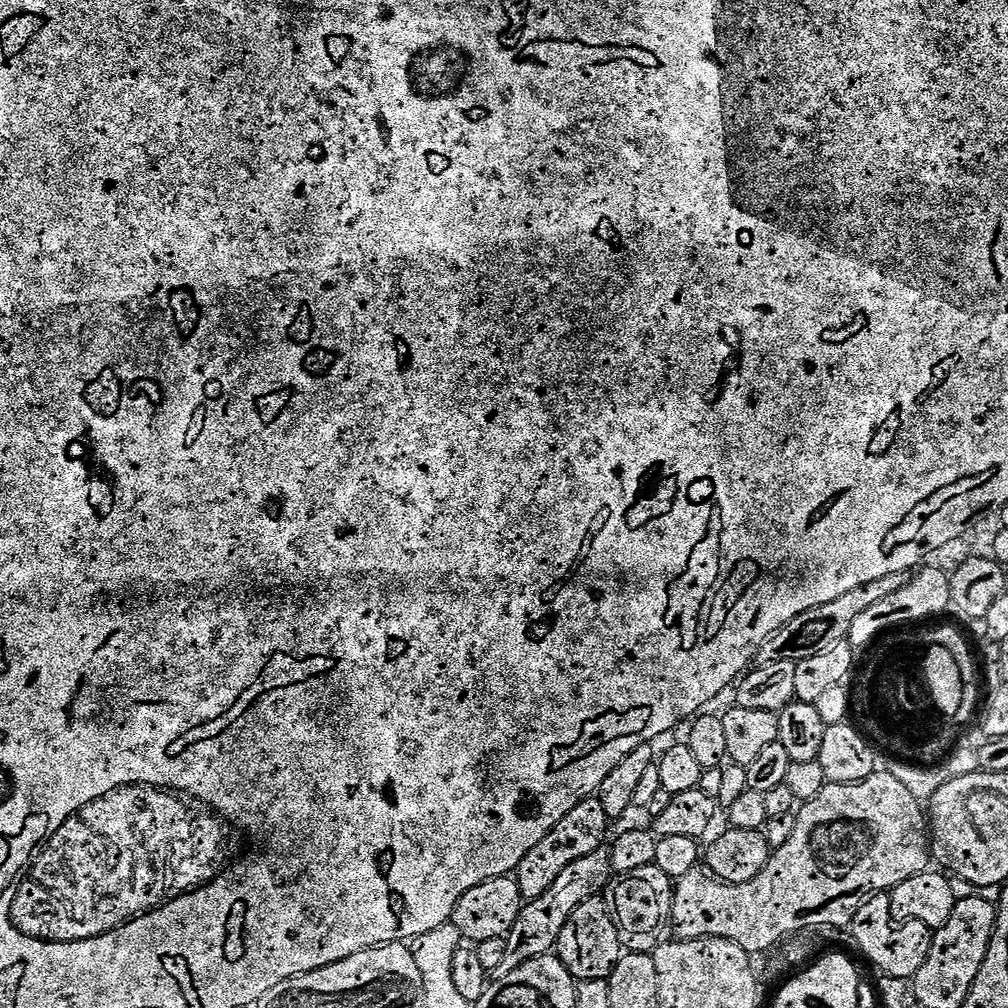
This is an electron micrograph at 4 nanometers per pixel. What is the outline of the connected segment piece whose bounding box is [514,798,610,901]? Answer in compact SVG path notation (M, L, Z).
M598 798L578 802L574 810L570 810L517 866L514 879L521 897L525 901L537 900L558 880L558 874L562 874L562 870L574 866L574 862L578 862L578 858L586 858L586 854L601 851L605 847L604 839L608 836L608 824L610 817Z

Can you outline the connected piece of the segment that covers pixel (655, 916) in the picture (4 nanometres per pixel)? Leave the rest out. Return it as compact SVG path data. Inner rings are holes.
M655 863L642 866L633 872L621 875L616 885L613 883L610 911L616 921L621 945L628 952L651 953L661 943L671 918L674 880L667 876Z

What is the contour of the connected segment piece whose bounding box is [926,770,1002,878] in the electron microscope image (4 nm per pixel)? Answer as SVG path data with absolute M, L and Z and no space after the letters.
M987 770L966 774L962 778L954 778L937 788L927 801L926 806L934 806L934 819L930 821L931 855L934 857L935 863L937 860L938 863L945 864L945 866L940 866L947 869L953 877L960 878L964 866L976 866L976 864L982 864L984 860L992 858L990 850L994 850L994 848L988 848L988 842L982 836L978 814L970 814L970 820L968 820L968 816L962 816L960 804L966 802L970 792L982 792L982 788L994 788L996 780L1000 780L1000 778L1002 778L1002 772Z

